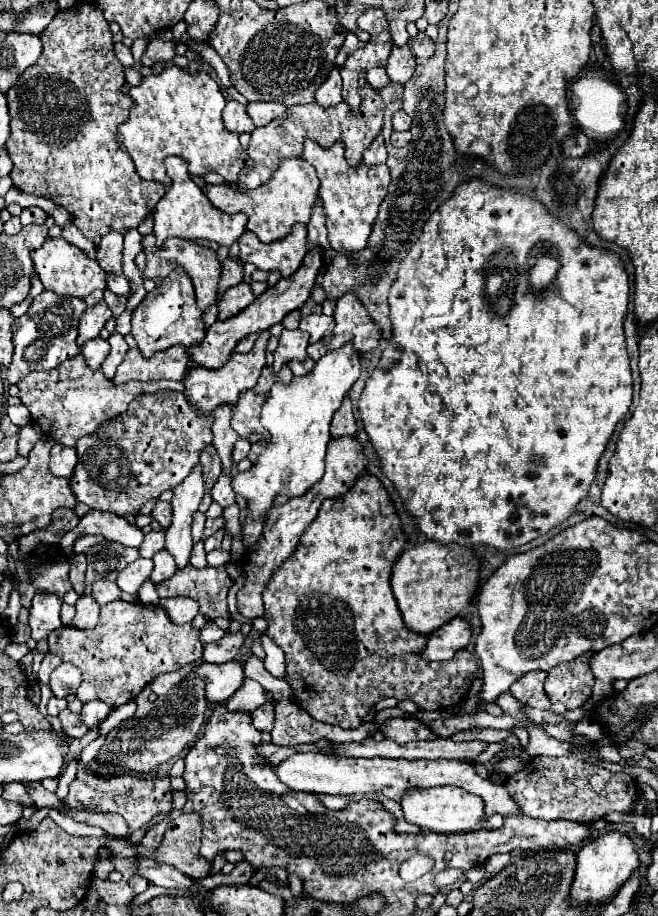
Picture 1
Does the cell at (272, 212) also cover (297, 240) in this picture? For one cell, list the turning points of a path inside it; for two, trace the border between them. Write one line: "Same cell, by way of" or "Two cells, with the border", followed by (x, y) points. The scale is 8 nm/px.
Two cells, with the border (246, 230), (250, 230), (261, 242), (271, 243), (288, 236), (296, 223), (306, 225)

